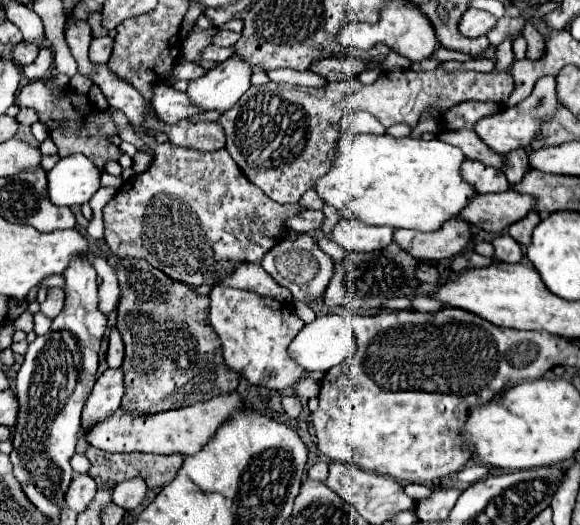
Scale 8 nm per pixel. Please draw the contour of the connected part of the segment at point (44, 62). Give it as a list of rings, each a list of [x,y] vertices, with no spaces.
[[[43,46],[43,48],[39,50],[37,60],[35,60],[33,64],[29,64],[29,66],[23,66],[23,68],[21,68],[21,74],[23,74],[23,78],[27,78],[27,80],[43,80],[43,78],[47,76],[47,72],[49,72],[51,64],[53,64],[51,50],[49,50],[47,46]]]

